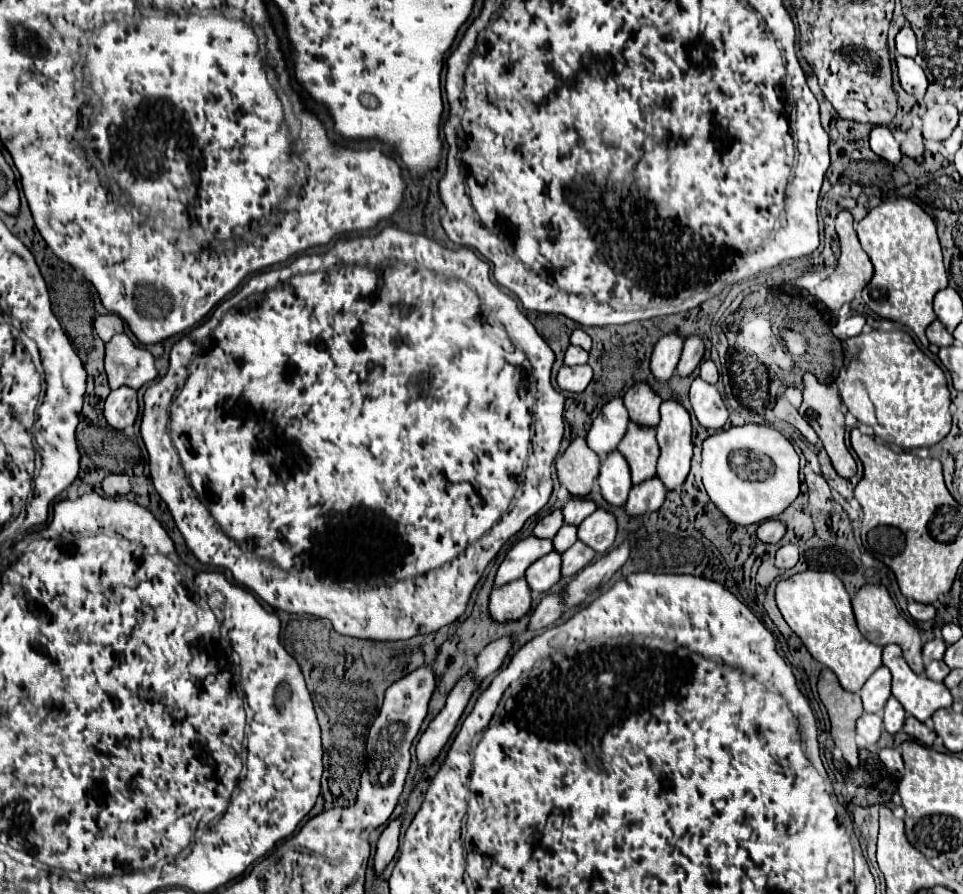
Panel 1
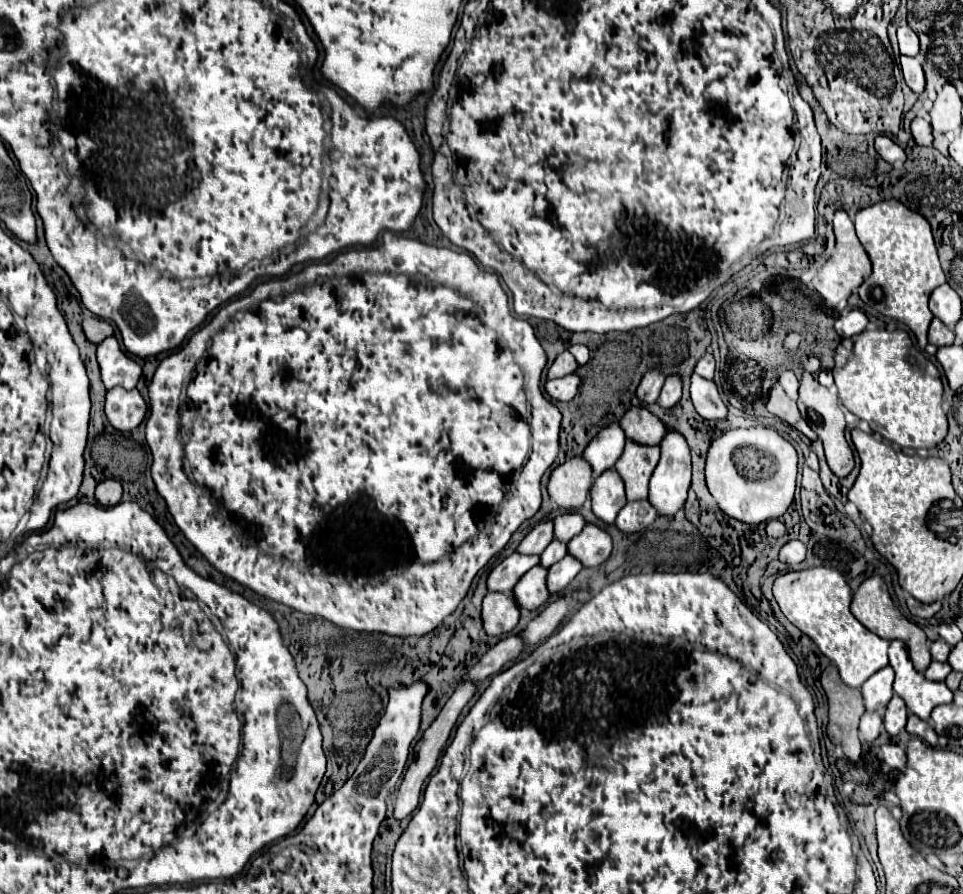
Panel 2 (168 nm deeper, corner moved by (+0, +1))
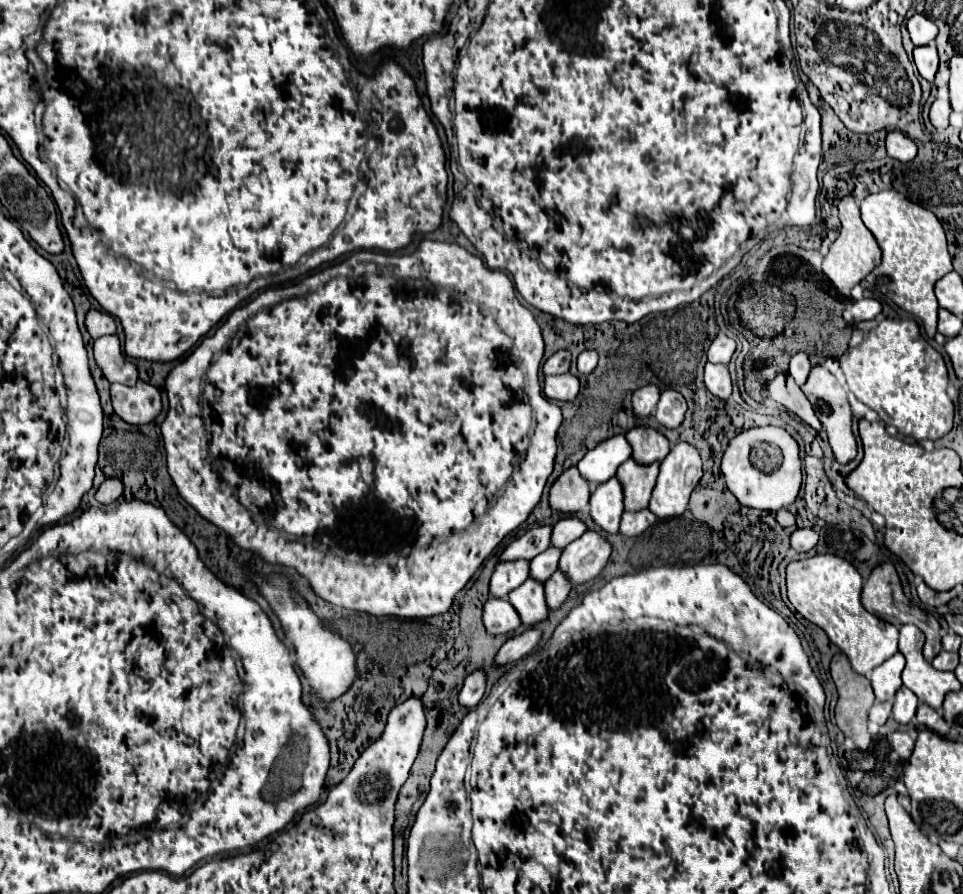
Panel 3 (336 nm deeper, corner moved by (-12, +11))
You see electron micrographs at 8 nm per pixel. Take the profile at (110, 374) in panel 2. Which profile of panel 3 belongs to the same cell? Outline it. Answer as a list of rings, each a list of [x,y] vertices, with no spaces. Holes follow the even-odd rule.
[[[118,334],[98,338],[94,342],[94,358],[110,382],[128,386],[134,386],[138,382],[138,368],[128,356],[124,356]]]

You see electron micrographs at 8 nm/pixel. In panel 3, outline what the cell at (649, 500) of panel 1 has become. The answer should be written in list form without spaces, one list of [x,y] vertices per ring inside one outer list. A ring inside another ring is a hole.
[[[644,508],[640,512],[624,512],[622,522],[620,522],[620,534],[638,536],[654,522],[656,522],[656,514],[652,514],[650,508]]]

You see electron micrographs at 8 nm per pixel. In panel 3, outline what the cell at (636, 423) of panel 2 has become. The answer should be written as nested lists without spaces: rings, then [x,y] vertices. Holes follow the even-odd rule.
[[[636,426],[626,434],[628,442],[632,444],[632,458],[638,460],[640,464],[652,464],[656,460],[664,460],[666,454],[670,452],[670,442],[668,438],[646,426]]]

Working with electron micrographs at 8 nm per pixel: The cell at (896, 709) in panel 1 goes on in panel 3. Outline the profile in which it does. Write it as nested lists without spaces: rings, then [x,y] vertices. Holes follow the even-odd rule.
[[[900,688],[896,692],[896,702],[894,702],[894,720],[900,724],[908,724],[914,716],[916,716],[916,708],[918,708],[918,698],[912,690],[908,688]]]

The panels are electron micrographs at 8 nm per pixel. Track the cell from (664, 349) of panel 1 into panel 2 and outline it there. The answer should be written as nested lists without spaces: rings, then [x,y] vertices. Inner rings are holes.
[[[658,370],[648,372],[648,374],[642,378],[640,386],[636,388],[636,398],[638,398],[642,404],[652,404],[652,402],[656,402],[662,384],[664,384],[664,376],[662,376]]]

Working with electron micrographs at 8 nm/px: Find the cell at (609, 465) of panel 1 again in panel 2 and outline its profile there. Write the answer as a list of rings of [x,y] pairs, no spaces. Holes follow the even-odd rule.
[[[606,470],[604,474],[600,474],[600,478],[594,480],[590,494],[592,494],[592,512],[596,514],[596,518],[600,518],[604,524],[614,524],[616,514],[626,504],[624,484],[620,482],[616,470]]]

